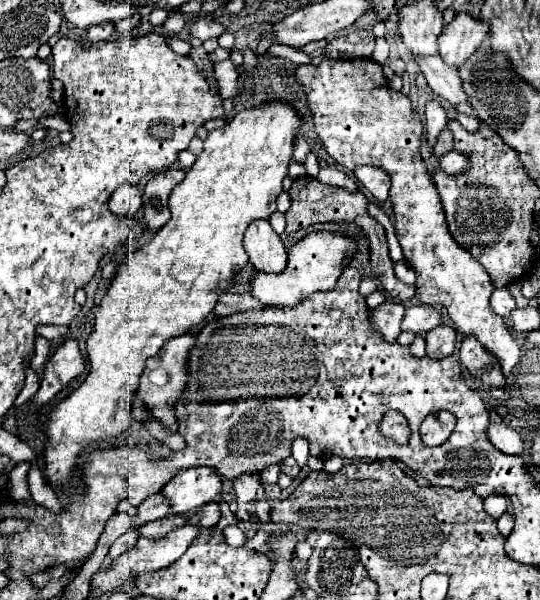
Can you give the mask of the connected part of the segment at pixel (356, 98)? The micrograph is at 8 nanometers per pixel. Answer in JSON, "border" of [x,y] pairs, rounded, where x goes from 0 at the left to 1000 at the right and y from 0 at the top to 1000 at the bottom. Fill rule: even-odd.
{"border":[[[681,97],[656,100],[596,100],[593,107],[563,107],[548,130],[563,140],[570,173],[604,253],[641,283],[663,277],[704,277],[726,293],[722,330],[733,357],[733,393],[748,430],[770,450],[770,500],[781,507],[815,507],[830,517],[841,550],[856,560],[878,560],[911,593],[922,597],[930,623],[948,627],[963,600],[963,577],[948,563],[933,530],[911,520],[904,500],[915,483],[907,460],[893,443],[856,417],[830,387],[815,327],[789,287],[778,260],[785,210],[763,183],[756,160],[719,150],[707,110]]]}

